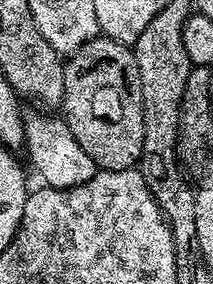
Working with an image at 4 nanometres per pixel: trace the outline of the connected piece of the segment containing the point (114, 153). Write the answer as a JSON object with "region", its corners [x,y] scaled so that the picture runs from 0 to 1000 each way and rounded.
{"region":[[[474,116],[315,197],[291,412],[329,440],[329,468],[347,468],[347,496],[423,539],[465,599],[638,588],[667,553],[676,387],[634,176]]]}

